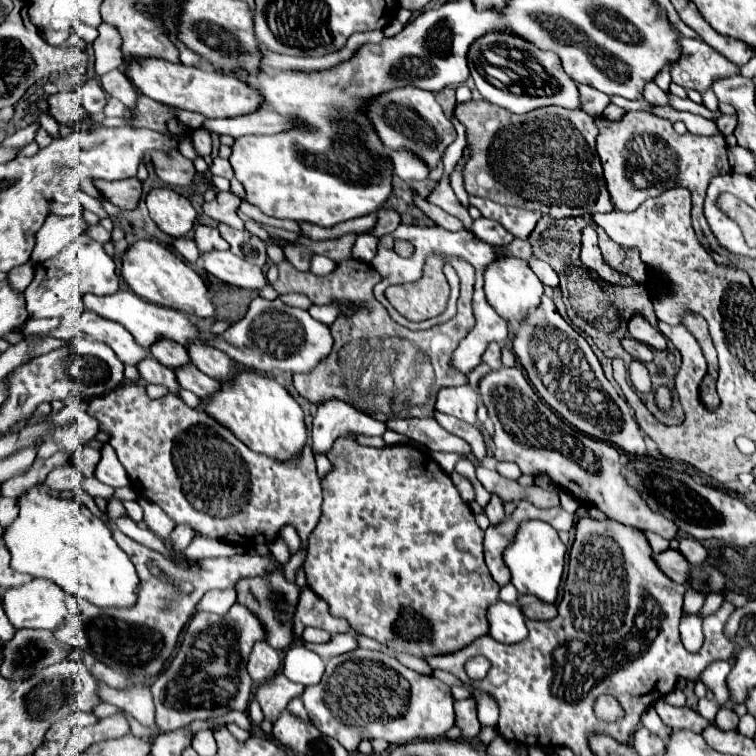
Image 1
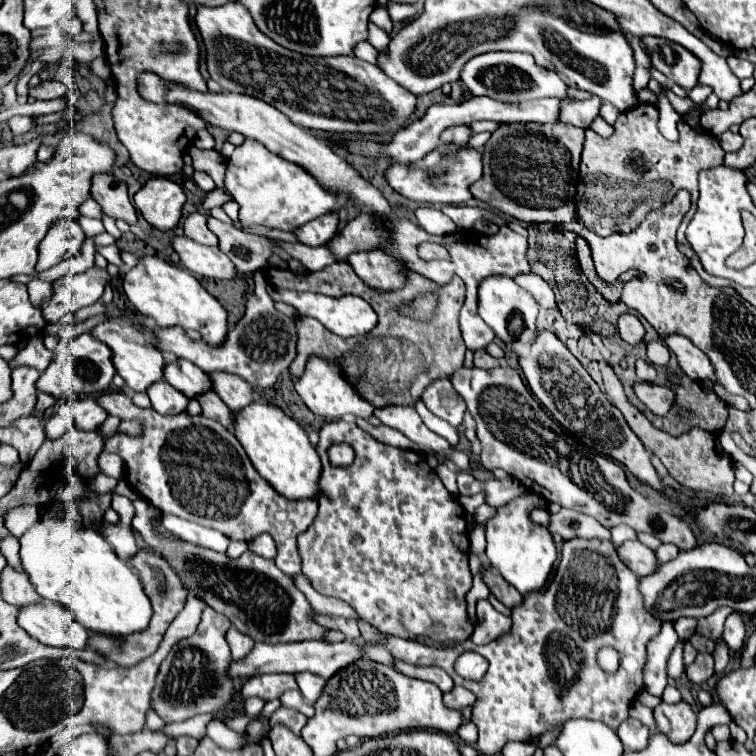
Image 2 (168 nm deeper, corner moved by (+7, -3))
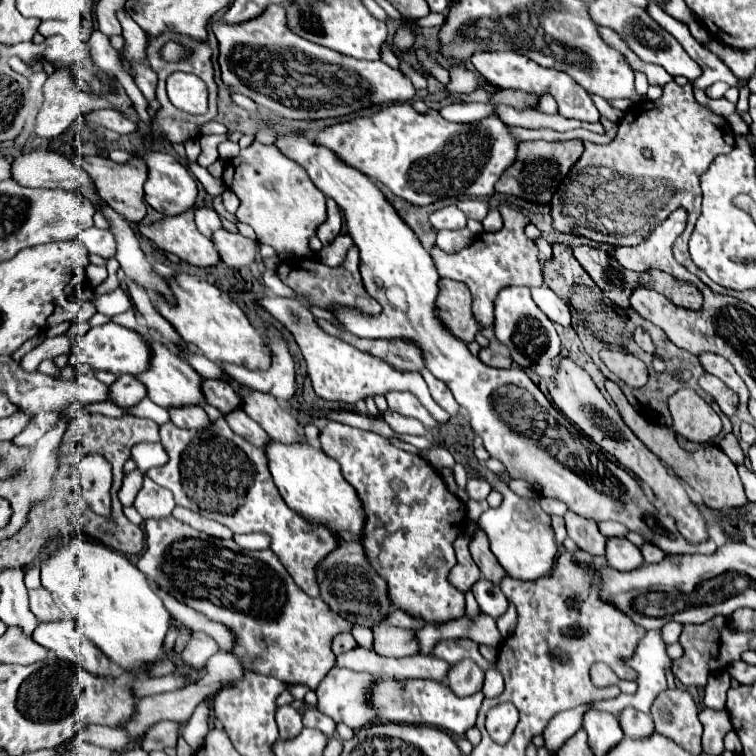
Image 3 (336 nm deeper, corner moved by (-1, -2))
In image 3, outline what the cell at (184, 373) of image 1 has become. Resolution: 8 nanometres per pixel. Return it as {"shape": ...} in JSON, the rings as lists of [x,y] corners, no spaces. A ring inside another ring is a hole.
{"shape":[[[238,408],[238,410],[232,410],[232,412],[234,412],[234,414],[226,414],[226,416],[224,416],[226,422],[228,422],[228,426],[230,426],[236,434],[240,434],[242,438],[246,438],[250,444],[262,448],[262,446],[268,442],[268,434],[266,434],[252,418],[248,418],[240,408]]]}

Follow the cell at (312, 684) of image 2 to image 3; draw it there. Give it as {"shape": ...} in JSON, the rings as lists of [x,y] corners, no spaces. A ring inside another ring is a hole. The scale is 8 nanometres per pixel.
{"shape":[[[334,666],[334,670],[330,670],[330,674],[326,674],[326,678],[318,684],[316,694],[318,694],[318,710],[326,716],[330,716],[336,724],[346,724],[350,728],[360,730],[364,724],[372,722],[374,718],[374,710],[370,710],[366,706],[366,694],[370,694],[370,686],[374,682],[382,680],[382,676],[374,676],[374,674],[366,674],[366,672],[354,672],[348,668],[338,668]]]}

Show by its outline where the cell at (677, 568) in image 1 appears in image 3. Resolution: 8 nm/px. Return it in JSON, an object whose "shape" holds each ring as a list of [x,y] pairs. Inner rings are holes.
{"shape":[[[610,538],[606,546],[606,560],[620,572],[630,572],[644,564],[640,548],[634,546],[628,538]]]}

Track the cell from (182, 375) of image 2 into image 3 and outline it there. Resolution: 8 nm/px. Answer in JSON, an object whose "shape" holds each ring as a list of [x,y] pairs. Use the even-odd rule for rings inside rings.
{"shape":[[[202,380],[202,394],[210,406],[216,406],[222,414],[232,412],[240,406],[240,398],[228,380]]]}

